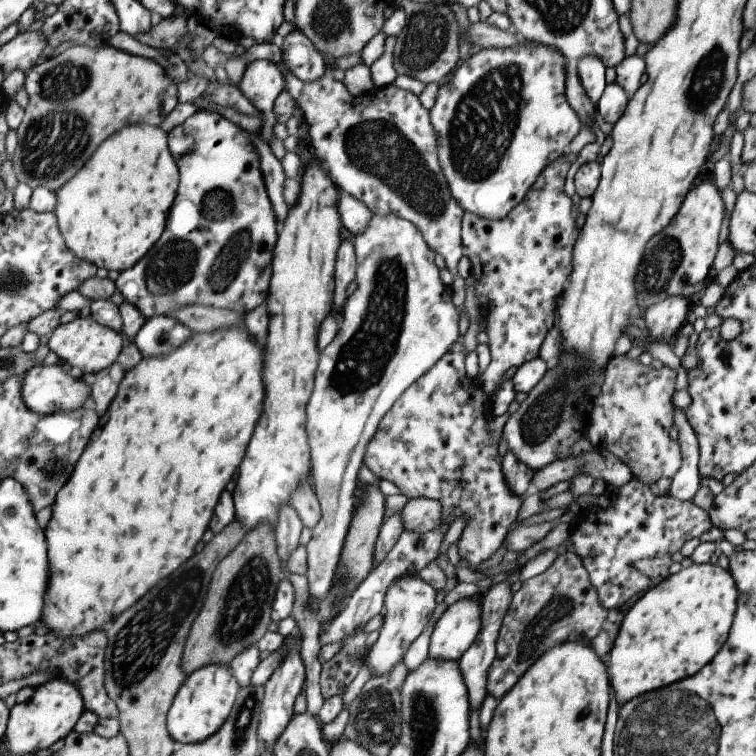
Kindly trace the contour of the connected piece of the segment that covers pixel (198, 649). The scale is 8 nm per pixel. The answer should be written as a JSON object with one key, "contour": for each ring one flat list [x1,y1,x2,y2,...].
{"contour":[[261,521,216,564,204,603,191,623,182,650,180,667,184,676,206,664,228,665,238,652,256,644,269,624,270,608,282,577,274,526]]}

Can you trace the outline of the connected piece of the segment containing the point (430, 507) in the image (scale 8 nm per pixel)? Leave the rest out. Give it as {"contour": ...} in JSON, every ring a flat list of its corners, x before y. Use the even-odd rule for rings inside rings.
{"contour":[[414,497,400,510,400,519,405,531,424,533,440,524,440,504,436,497]]}

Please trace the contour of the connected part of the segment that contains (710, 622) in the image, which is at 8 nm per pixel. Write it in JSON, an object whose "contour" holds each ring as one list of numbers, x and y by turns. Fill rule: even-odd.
{"contour":[[693,563,647,589,628,608,603,659,617,704,701,670,726,641,739,590,727,569,709,563]]}

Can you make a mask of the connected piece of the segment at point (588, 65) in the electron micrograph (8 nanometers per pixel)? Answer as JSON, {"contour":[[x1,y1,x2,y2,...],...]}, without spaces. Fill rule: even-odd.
{"contour":[[587,55,577,59,573,70,580,80,585,94,596,104,600,94,604,89,606,66,598,59,597,56]]}

